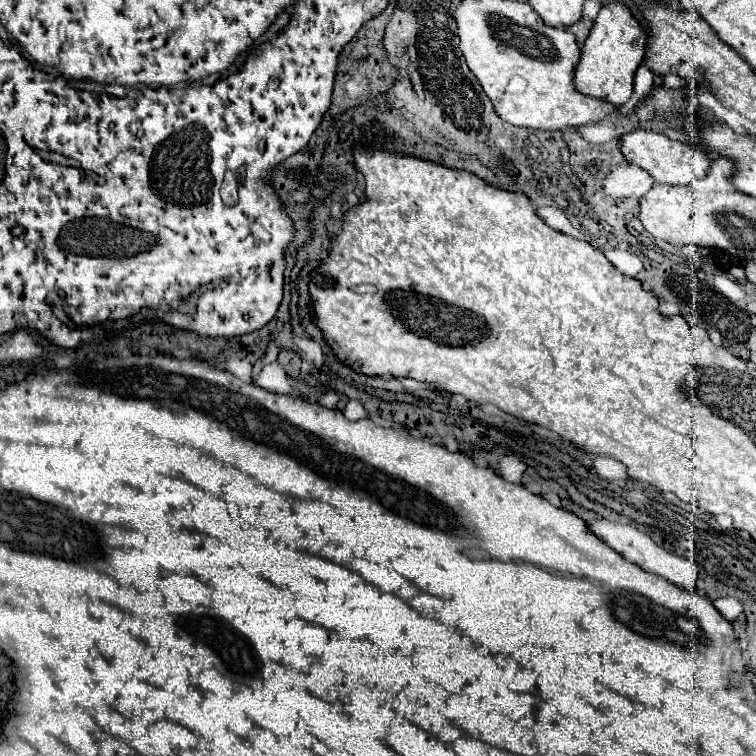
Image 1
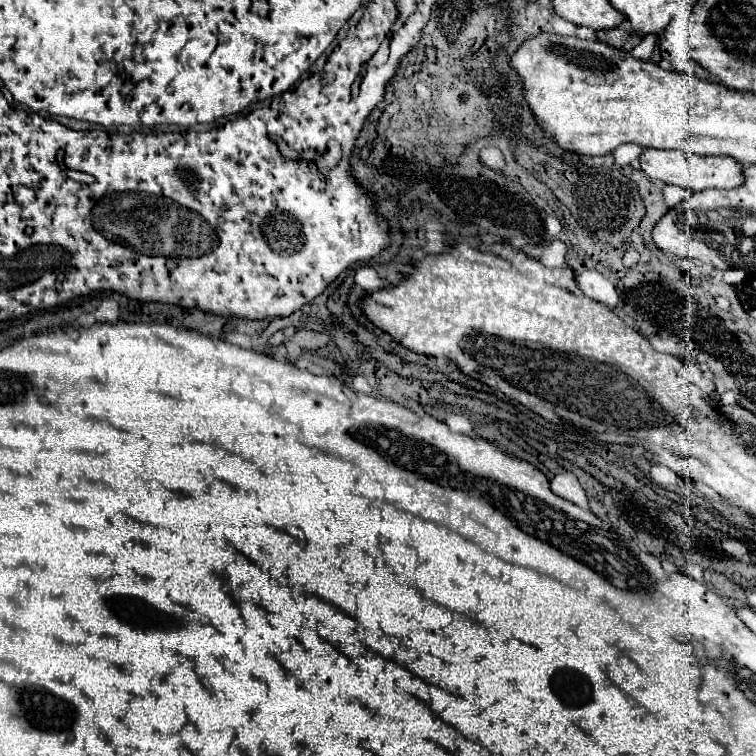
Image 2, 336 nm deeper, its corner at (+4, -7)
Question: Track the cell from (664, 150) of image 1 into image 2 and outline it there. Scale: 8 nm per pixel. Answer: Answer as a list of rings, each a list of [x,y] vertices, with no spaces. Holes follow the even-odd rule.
[[[644,149],[640,157],[642,171],[650,179],[660,179],[668,185],[680,185],[690,191],[702,191],[702,189],[734,189],[742,185],[742,165],[738,165],[736,159],[730,159],[728,155],[690,155],[686,151],[674,151],[674,149]]]

